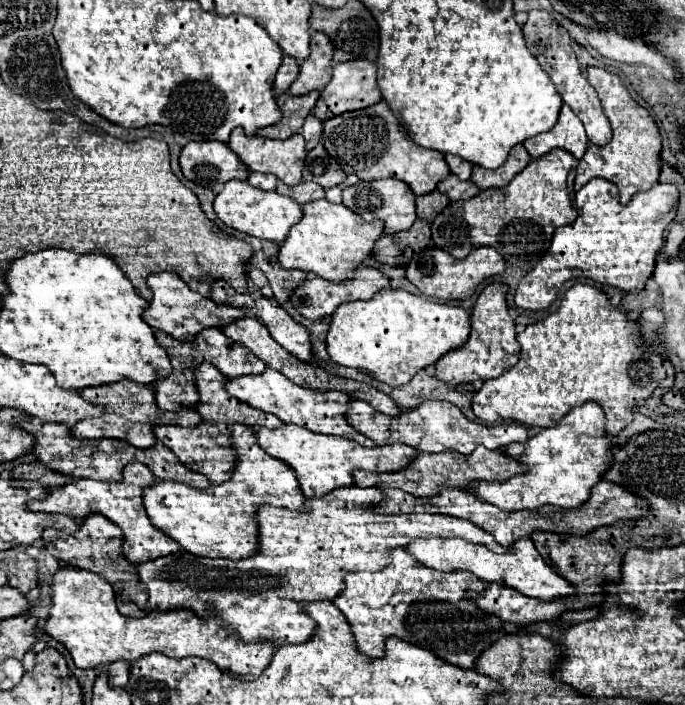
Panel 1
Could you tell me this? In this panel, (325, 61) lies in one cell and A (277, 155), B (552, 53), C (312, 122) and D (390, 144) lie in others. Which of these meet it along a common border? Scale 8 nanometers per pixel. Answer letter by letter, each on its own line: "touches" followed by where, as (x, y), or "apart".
A: apart
B: apart
C: apart
D: apart

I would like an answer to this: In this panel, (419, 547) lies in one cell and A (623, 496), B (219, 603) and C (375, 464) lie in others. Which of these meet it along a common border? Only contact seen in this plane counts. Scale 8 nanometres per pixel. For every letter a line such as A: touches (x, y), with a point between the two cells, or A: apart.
A: touches (519, 539)
B: touches (463, 540)
C: apart

